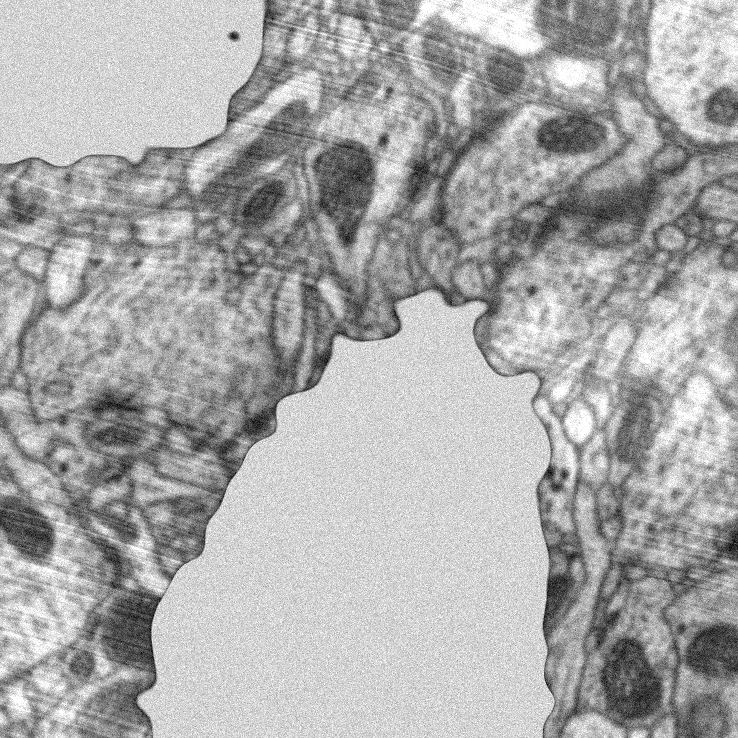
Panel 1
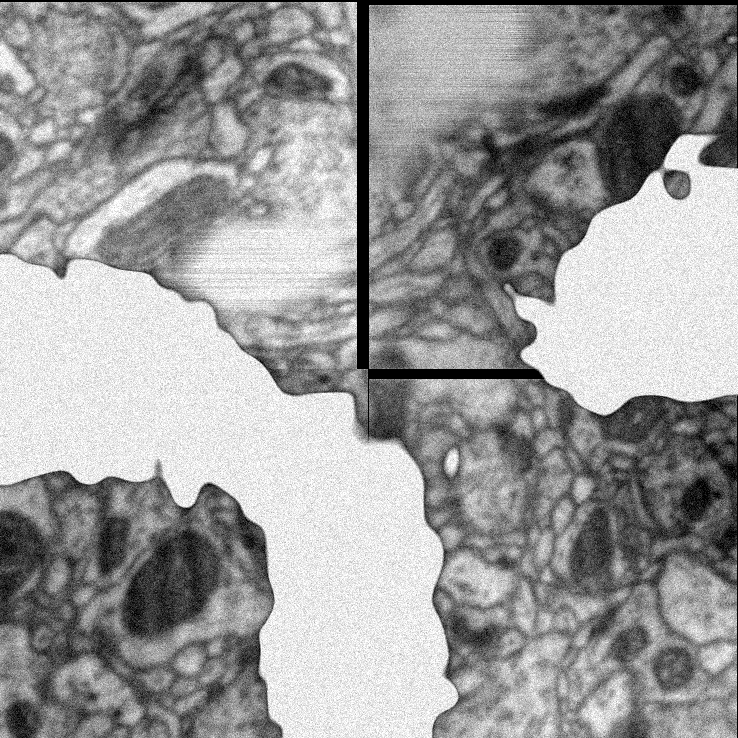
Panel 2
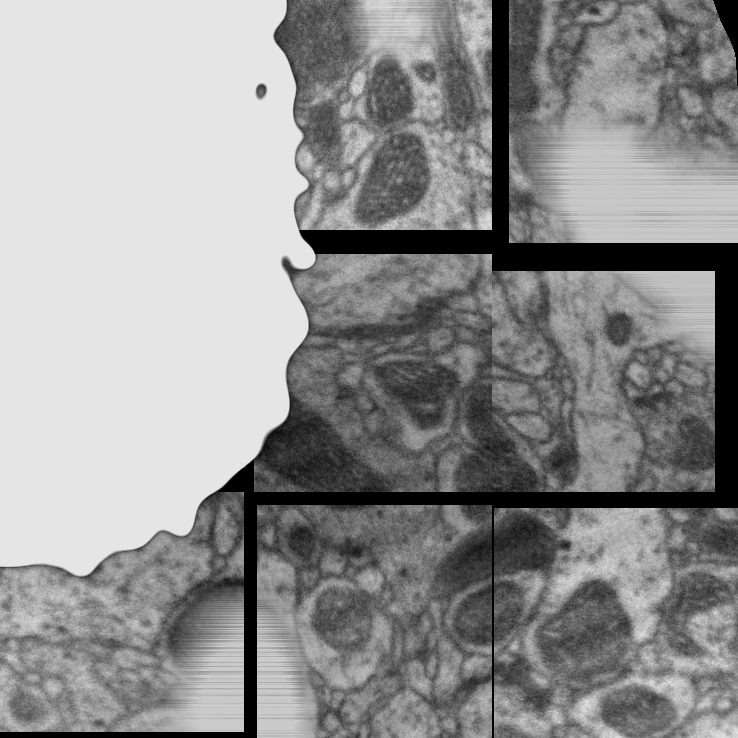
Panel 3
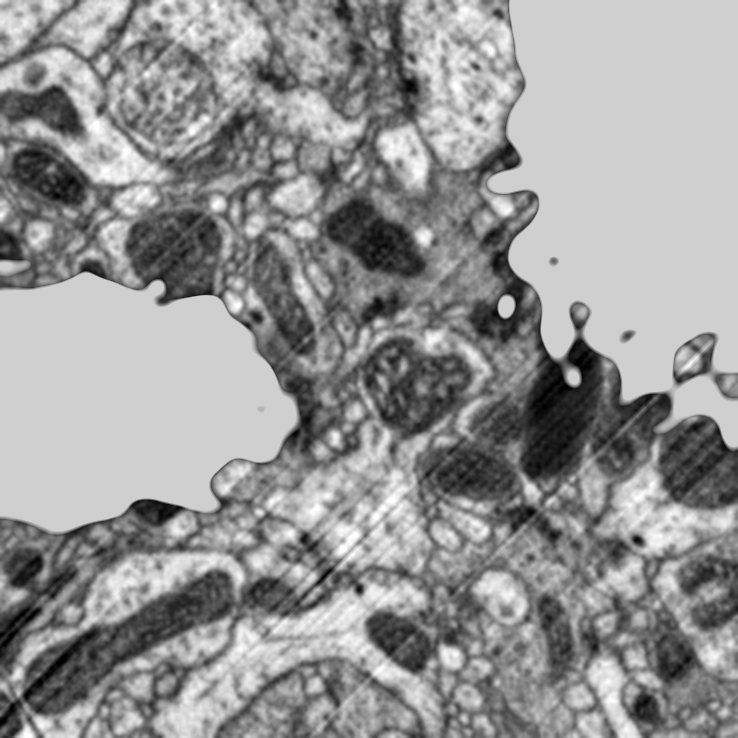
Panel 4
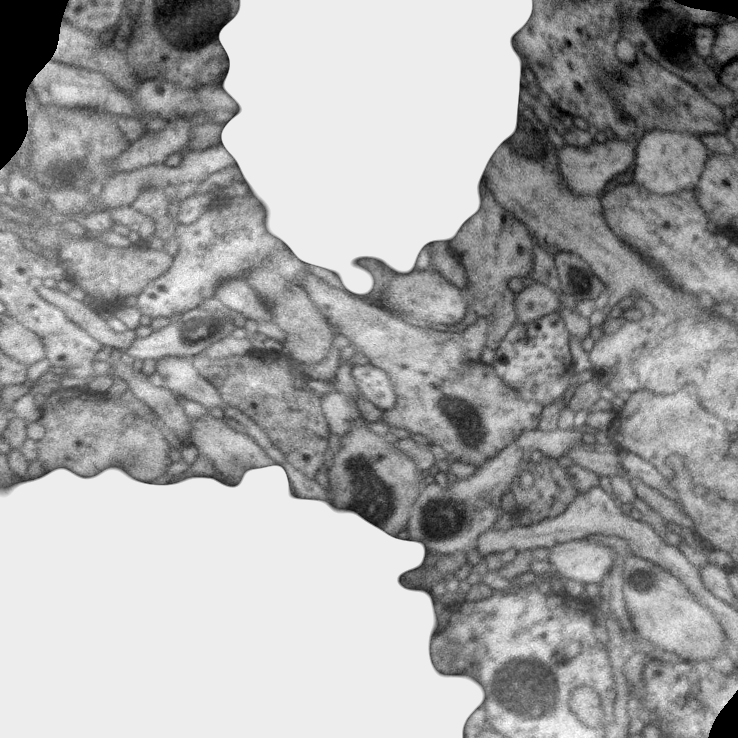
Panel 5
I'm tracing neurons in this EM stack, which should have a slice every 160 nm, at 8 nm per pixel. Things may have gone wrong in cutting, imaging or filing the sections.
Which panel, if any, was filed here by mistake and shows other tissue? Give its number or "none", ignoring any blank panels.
5

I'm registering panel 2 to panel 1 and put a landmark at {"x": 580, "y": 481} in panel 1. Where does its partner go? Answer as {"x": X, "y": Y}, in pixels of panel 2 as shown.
{"x": 484, "y": 618}

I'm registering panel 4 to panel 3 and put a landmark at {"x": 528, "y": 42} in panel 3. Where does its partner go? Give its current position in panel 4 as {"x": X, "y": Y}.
{"x": 149, "y": 632}

